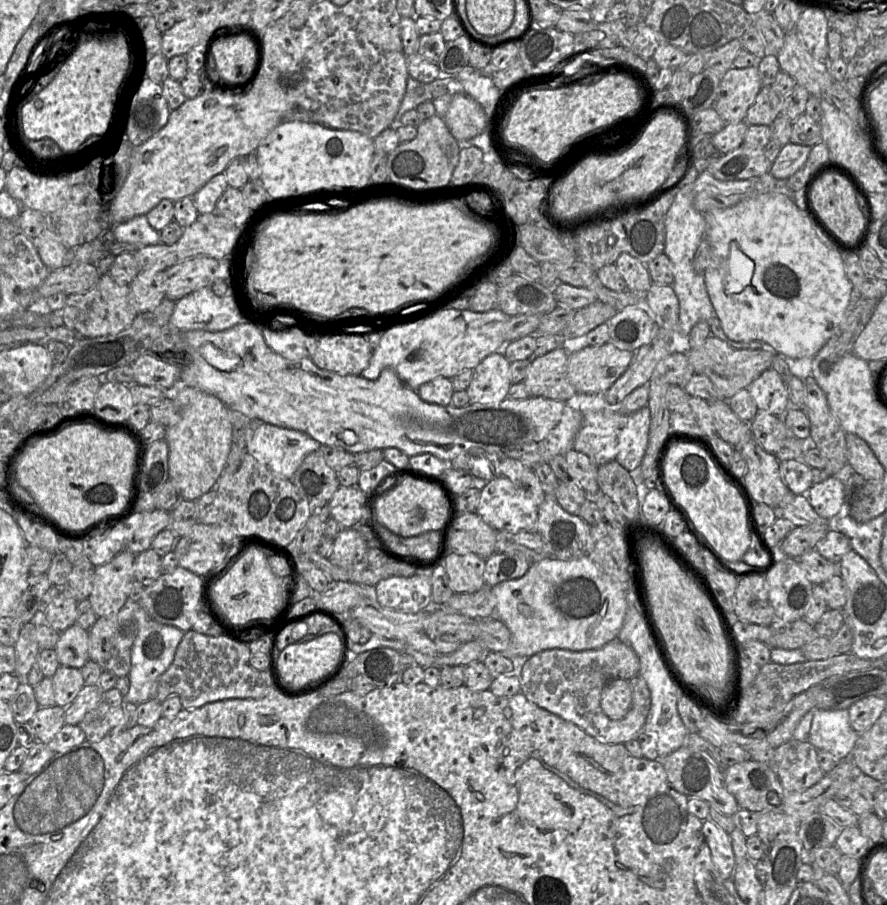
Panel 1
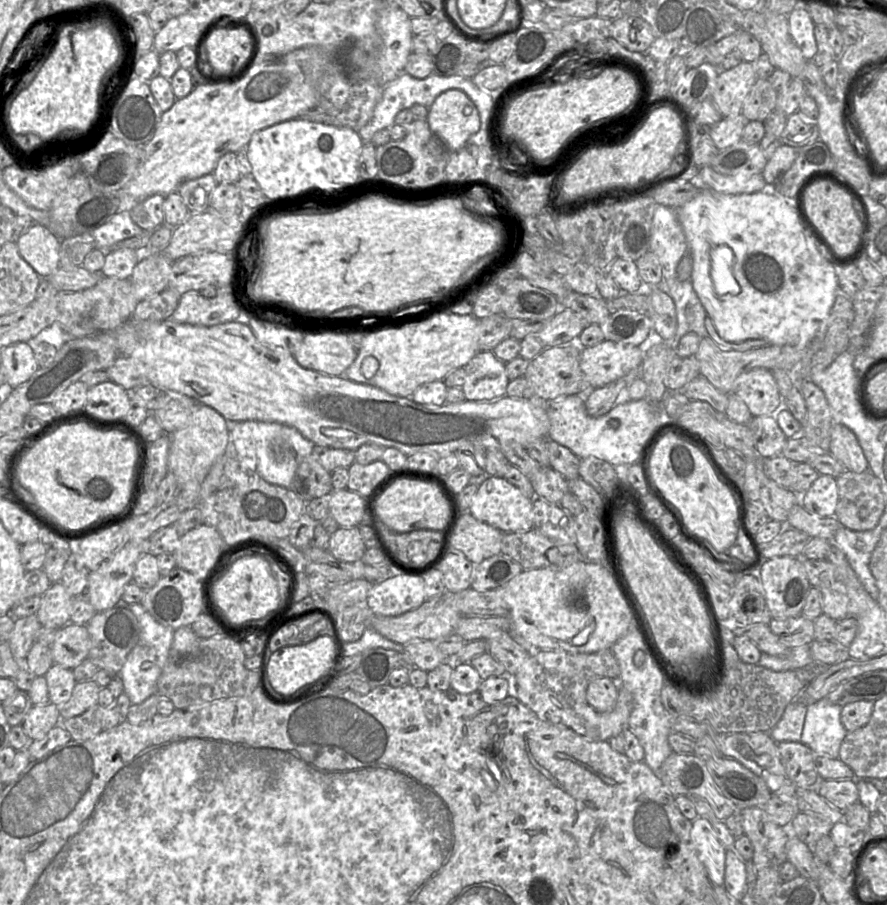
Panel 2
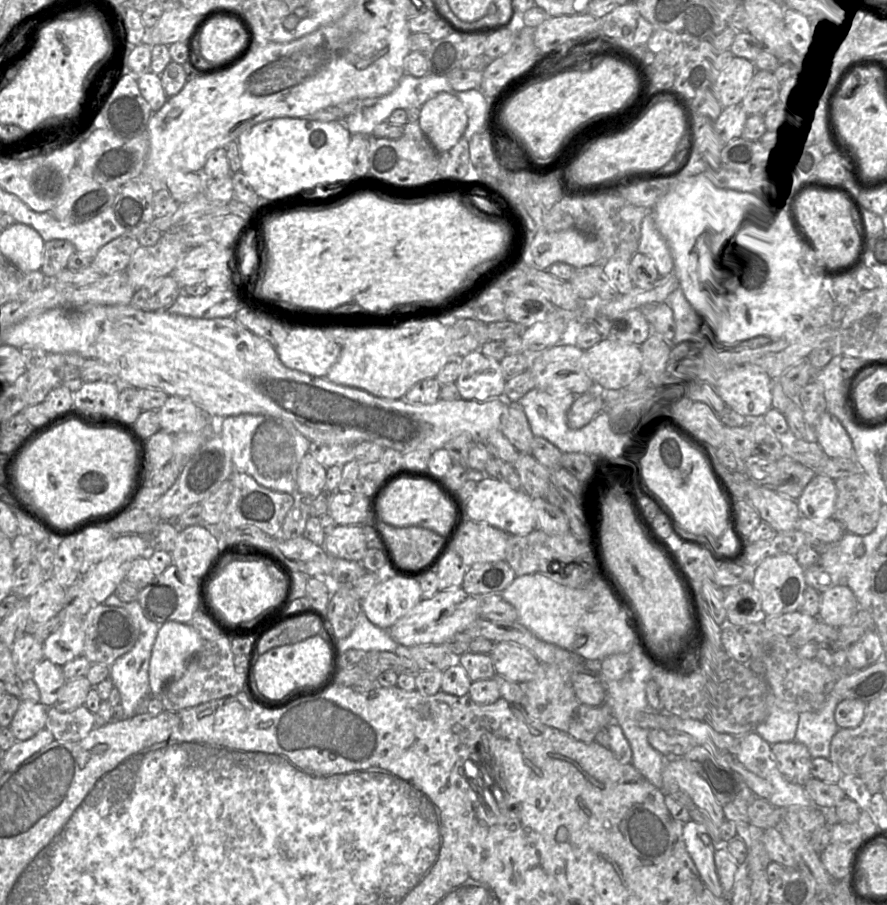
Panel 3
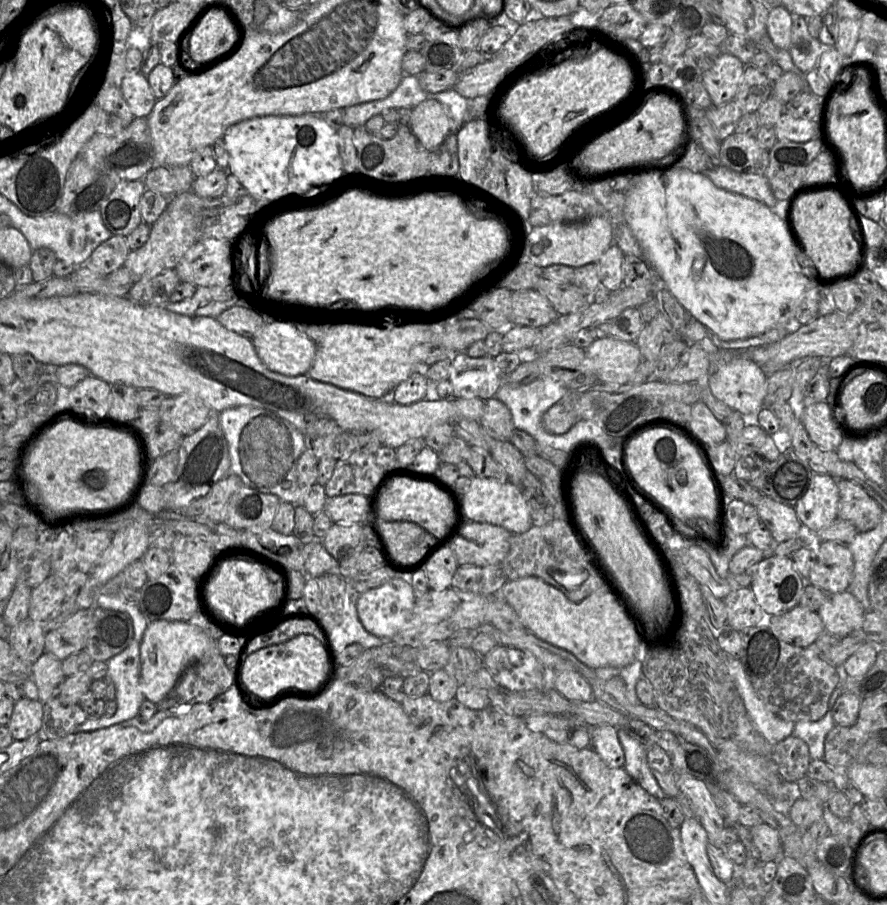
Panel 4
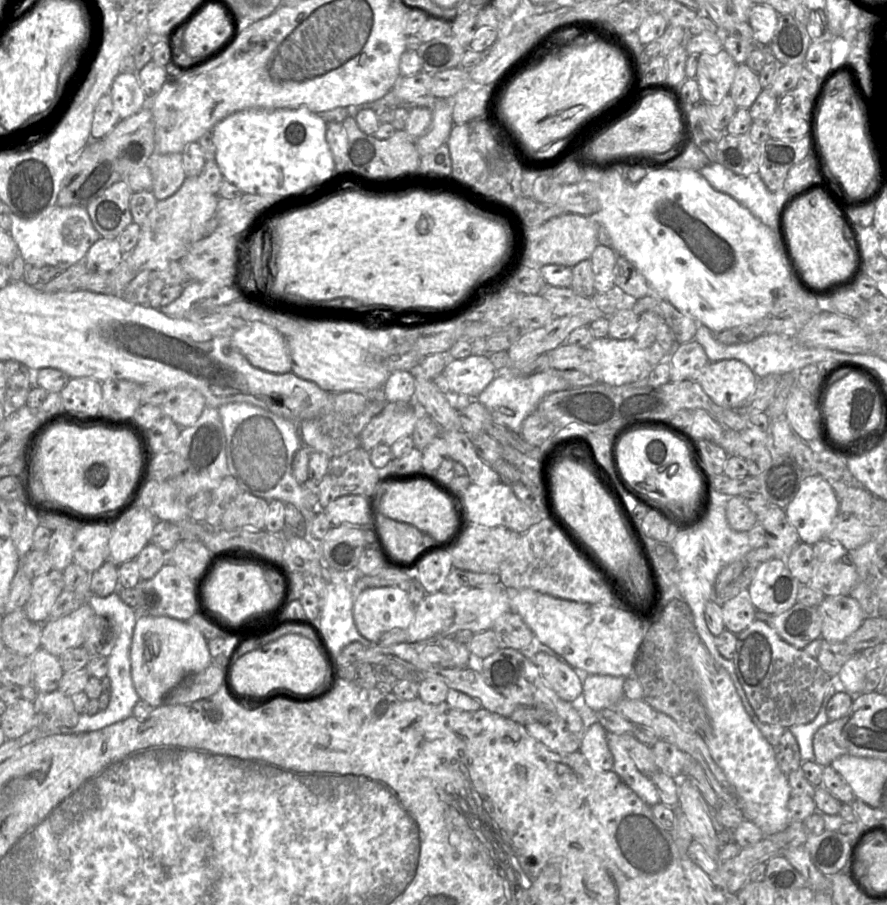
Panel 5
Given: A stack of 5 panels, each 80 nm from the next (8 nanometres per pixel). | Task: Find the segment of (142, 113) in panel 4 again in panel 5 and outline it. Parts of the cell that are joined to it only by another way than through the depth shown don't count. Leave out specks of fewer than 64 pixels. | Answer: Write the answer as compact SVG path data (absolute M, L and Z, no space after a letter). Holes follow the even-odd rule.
M138 72L118 74L109 94L120 120L126 119L147 105L147 97L139 81Z

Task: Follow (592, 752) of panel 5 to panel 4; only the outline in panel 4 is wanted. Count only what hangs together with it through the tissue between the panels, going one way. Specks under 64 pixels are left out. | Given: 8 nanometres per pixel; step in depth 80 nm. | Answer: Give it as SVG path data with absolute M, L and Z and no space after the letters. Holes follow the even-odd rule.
M610 725L592 727L591 748L611 768L622 768L625 754L619 741L618 728Z

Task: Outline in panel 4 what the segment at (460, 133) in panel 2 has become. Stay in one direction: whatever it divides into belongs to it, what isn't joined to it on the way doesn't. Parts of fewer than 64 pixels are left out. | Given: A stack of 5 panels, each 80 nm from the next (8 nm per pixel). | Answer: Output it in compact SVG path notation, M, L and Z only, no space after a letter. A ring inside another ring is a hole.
M428 98L413 108L409 128L427 150L437 150L451 134L449 111L439 101Z

